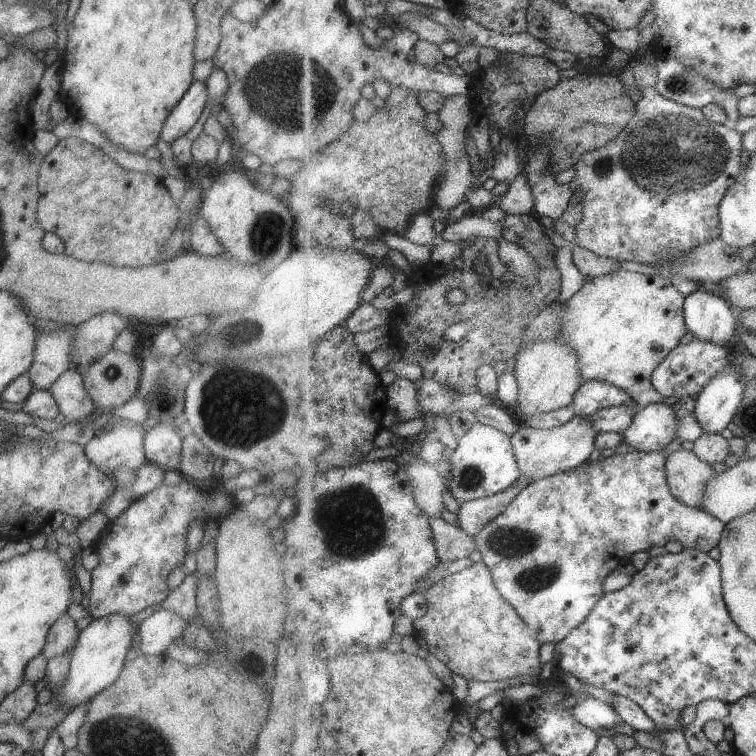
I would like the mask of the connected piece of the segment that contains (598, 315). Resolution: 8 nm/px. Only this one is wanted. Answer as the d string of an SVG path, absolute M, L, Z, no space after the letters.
M624 268L590 279L568 301L569 309L564 320L563 339L579 352L583 384L601 380L632 393L641 409L654 403L676 404L679 399L667 399L655 385L655 370L678 348L691 331L687 323L687 297L669 276L655 272L633 272Z

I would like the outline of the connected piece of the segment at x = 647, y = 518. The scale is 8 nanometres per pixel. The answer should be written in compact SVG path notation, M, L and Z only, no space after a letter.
M634 451L627 454L617 454L611 457L600 458L595 463L590 460L582 463L579 467L560 473L538 482L530 484L514 499L514 502L485 529L476 535L479 540L479 550L484 556L483 561L492 569L496 586L500 592L518 609L524 620L537 632L540 642L543 644L561 643L574 629L577 629L594 612L600 601L607 595L605 589L606 579L616 572L622 564L630 564L630 558L636 552L652 550L656 546L666 546L672 540L679 540L688 549L700 549L704 552L712 552L716 546L720 547L727 524L712 513L704 512L700 508L694 508L684 504L683 501L672 492L669 476L667 473L667 462L669 456L662 451L646 452Z

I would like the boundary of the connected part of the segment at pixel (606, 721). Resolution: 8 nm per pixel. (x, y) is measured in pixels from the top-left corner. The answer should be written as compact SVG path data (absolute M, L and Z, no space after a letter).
M593 697L581 699L580 702L572 708L571 713L582 724L604 732L624 721L623 716L616 707Z

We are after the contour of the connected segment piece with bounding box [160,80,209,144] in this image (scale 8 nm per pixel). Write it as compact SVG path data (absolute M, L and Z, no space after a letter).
M195 80L165 120L160 137L172 144L186 134L198 122L208 97L207 81Z

